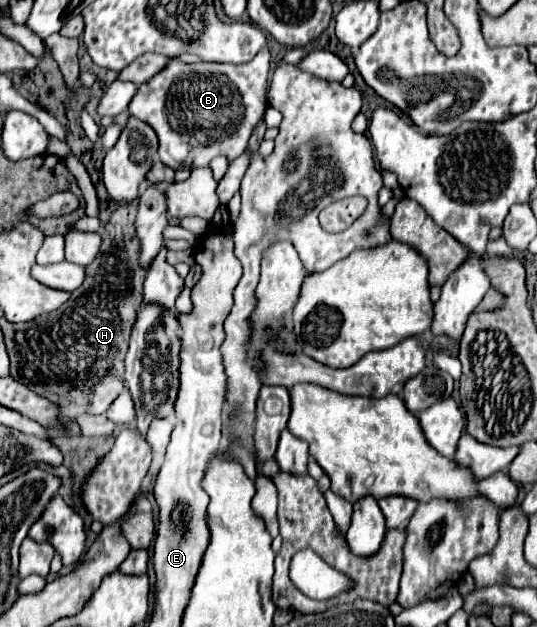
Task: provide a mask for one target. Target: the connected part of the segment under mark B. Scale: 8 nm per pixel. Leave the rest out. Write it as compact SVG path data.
M267 47L247 63L193 63L187 65L179 59L171 59L153 79L137 87L133 101L129 103L129 113L145 123L149 123L159 137L159 157L163 165L173 171L195 169L199 165L209 165L217 155L225 155L229 161L239 157L249 141L251 131L261 121L265 113L265 85L269 73L269 51Z

